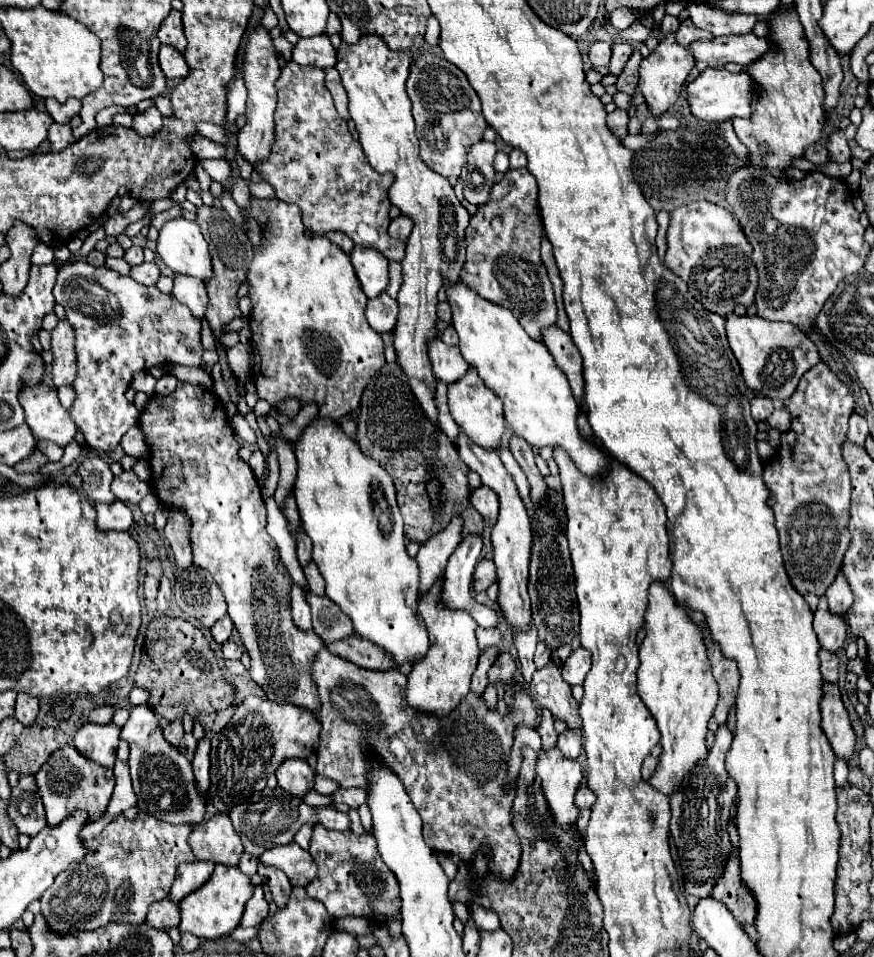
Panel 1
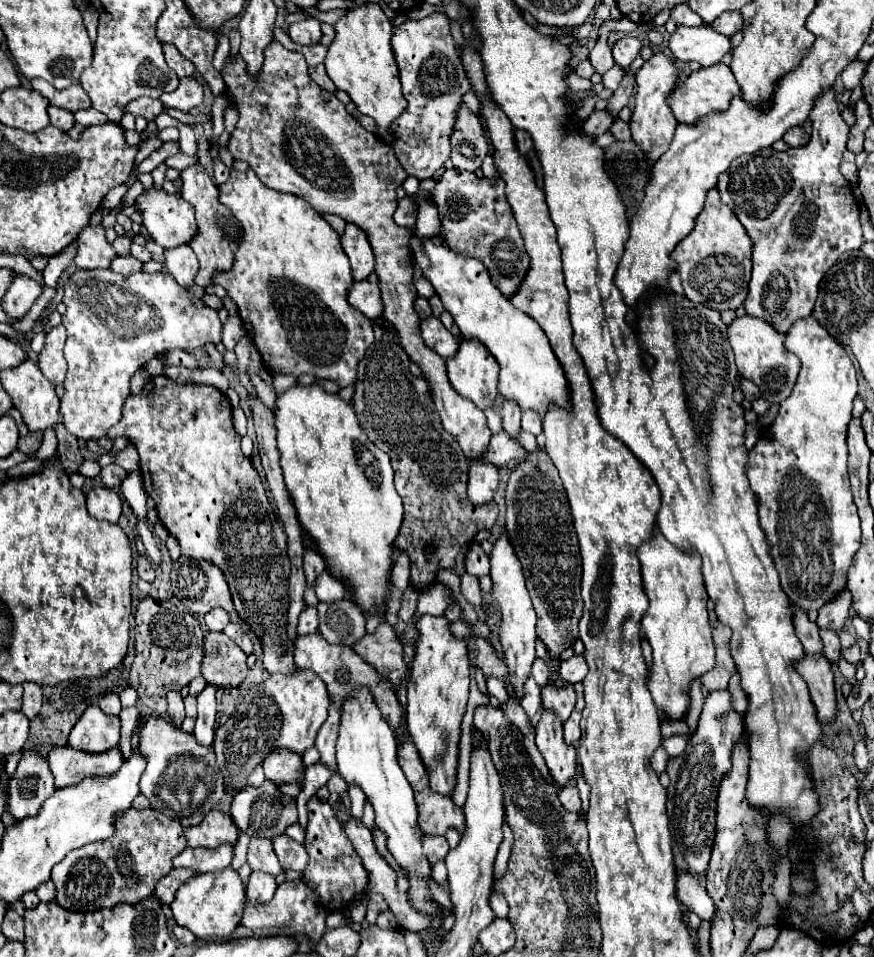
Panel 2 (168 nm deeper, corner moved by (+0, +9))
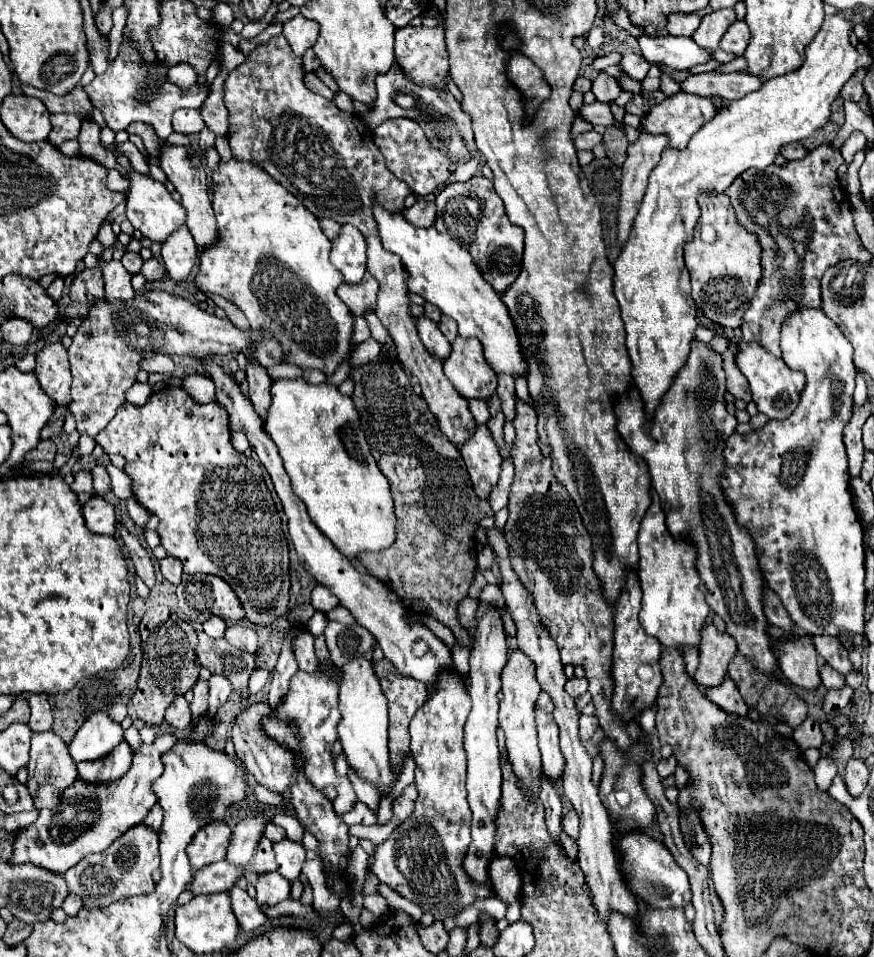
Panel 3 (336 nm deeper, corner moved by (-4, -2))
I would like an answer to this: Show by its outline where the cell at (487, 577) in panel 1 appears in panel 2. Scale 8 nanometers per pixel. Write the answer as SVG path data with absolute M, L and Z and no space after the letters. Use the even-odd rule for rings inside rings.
M463 574L461 576L461 592L467 598L467 602L471 602L475 608L481 606L481 588L479 588L479 576L471 576L471 574Z

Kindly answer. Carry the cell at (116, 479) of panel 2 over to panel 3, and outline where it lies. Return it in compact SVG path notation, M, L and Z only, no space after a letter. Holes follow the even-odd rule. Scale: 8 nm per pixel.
M95 465L91 469L91 477L93 477L93 489L97 491L97 495L111 491L111 479L109 479L109 475L107 475L103 465Z

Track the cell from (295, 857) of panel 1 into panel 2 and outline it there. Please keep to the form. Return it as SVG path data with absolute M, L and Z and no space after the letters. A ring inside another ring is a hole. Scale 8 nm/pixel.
M283 834L283 836L277 836L273 840L273 848L275 848L275 854L277 854L283 870L303 872L307 868L309 856L307 856L303 844L293 842L293 840L289 840L289 836Z

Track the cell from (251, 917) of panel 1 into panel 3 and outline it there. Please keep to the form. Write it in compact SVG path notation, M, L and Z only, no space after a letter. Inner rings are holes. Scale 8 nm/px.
M273 871L269 875L259 875L255 889L257 889L257 903L275 905L275 903L281 903L289 897L291 883L281 873Z

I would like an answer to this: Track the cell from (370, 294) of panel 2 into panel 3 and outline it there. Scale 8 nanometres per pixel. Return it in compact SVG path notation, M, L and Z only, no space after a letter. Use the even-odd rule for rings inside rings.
M365 275L365 279L357 285L349 285L343 283L337 289L337 295L343 299L343 303L349 307L349 311L353 315L363 315L367 309L375 307L377 301L377 281L373 279L373 275Z

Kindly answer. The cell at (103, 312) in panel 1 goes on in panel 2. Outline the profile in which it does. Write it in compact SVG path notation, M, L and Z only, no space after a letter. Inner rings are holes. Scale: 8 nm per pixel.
M77 268L65 280L65 294L63 304L67 312L63 316L63 324L67 328L67 342L65 342L65 358L69 364L67 378L65 378L65 396L61 398L61 414L65 428L77 436L87 440L101 440L107 438L109 428L121 420L121 408L129 392L129 380L133 374L143 368L151 358L159 354L171 352L175 348L181 350L195 350L205 346L207 342L217 344L221 340L221 322L217 312L197 300L189 290L181 288L173 276L159 272L147 274L137 272L131 276L121 276L113 270L93 268L81 270Z

